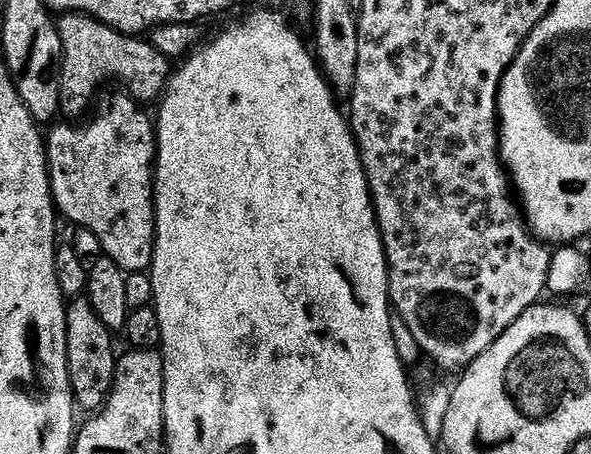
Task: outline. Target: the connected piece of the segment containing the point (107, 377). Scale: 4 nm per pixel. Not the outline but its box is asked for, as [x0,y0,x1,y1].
[66,299,116,410]

